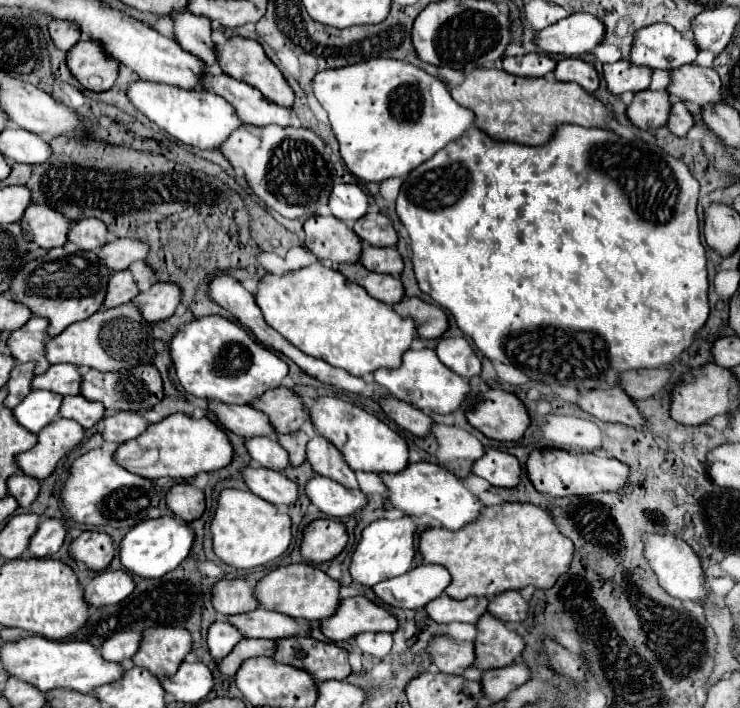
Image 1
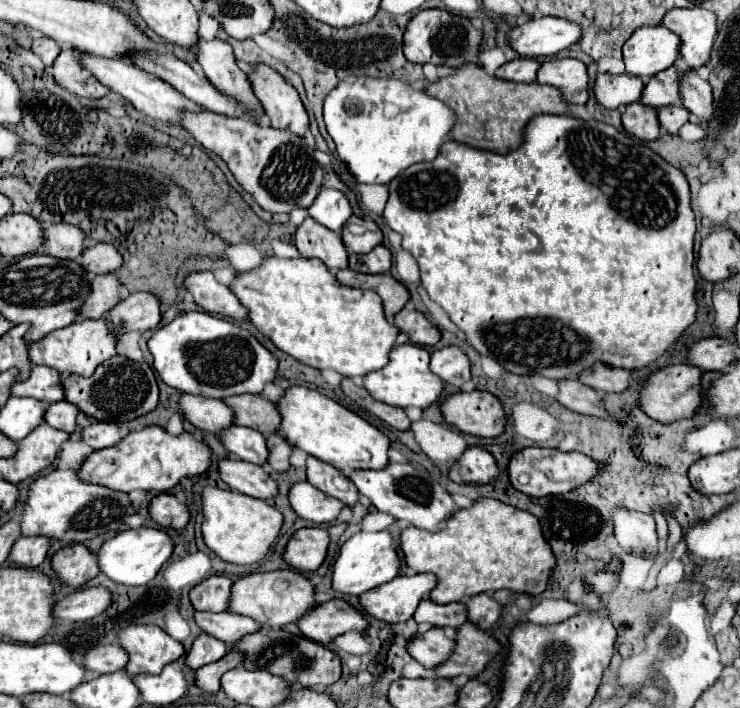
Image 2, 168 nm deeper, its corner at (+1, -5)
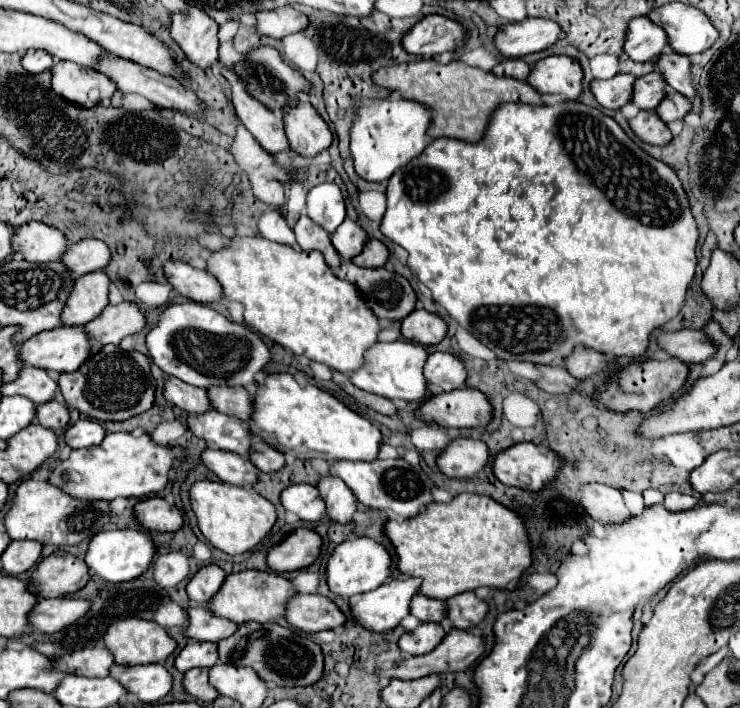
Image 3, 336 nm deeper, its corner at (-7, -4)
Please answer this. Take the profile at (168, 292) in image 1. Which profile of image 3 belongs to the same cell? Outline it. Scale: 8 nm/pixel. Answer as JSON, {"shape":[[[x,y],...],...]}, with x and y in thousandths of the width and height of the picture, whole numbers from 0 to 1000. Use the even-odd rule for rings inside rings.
{"shape":[[[164,427],[142,435],[128,452],[115,458],[120,469],[126,497],[134,497],[142,486],[161,486],[169,475],[191,469],[199,460],[199,449],[182,427]]]}

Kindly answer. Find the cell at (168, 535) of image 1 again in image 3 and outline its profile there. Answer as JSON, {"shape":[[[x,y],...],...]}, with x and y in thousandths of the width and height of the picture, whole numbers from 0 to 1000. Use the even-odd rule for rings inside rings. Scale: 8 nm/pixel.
{"shape":[[[177,746],[147,749],[147,751],[134,751],[131,757],[123,760],[120,777],[115,782],[115,797],[126,811],[142,816],[145,822],[172,822],[193,814],[204,802],[207,785],[209,785],[209,768],[199,751]]]}

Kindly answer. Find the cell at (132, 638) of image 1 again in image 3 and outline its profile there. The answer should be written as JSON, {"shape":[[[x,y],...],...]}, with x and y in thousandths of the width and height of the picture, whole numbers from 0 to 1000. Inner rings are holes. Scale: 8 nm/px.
{"shape":[[[112,915],[77,929],[74,938],[77,944],[104,955],[145,955],[155,932],[145,915]]]}

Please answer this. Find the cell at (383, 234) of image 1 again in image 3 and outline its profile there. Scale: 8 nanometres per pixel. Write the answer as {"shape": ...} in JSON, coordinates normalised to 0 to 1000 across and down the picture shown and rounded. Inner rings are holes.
{"shape":[[[469,308],[461,316],[461,322],[455,322],[447,331],[447,339],[450,339],[450,347],[455,350],[458,362],[464,367],[474,367],[477,362],[488,359],[488,350],[493,350],[493,339],[499,339],[499,333],[480,311]]]}

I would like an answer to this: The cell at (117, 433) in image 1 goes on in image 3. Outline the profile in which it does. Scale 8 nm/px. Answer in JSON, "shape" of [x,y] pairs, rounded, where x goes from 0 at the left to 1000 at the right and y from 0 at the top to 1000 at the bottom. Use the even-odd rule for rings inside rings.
{"shape":[[[104,593],[91,610],[88,610],[88,624],[96,633],[120,633],[123,627],[131,630],[139,624],[145,607],[128,596],[128,593]]]}

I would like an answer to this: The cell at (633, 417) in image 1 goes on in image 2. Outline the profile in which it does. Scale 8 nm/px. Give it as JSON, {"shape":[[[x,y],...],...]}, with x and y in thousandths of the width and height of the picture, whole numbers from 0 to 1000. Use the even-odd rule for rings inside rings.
{"shape":[[[761,535],[753,538],[753,544],[755,544],[753,566],[766,578],[788,586],[807,586],[807,589],[820,586],[815,575],[815,564],[804,549],[785,544],[780,535]]]}

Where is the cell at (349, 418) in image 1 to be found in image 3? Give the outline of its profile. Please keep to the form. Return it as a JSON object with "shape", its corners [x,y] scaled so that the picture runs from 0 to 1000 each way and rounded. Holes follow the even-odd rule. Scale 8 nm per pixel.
{"shape":[[[366,528],[350,542],[342,562],[342,593],[336,602],[342,610],[353,610],[355,621],[385,641],[399,641],[401,647],[439,647],[453,650],[491,650],[501,653],[509,647],[515,633],[515,610],[499,593],[472,579],[445,554],[423,542],[407,545],[393,528]]]}

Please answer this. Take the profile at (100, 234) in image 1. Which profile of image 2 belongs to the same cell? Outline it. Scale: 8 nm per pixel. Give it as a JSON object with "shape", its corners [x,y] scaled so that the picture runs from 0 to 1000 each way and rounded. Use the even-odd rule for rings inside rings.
{"shape":[[[64,318],[58,329],[55,355],[74,366],[104,366],[118,343],[118,335],[101,318]]]}

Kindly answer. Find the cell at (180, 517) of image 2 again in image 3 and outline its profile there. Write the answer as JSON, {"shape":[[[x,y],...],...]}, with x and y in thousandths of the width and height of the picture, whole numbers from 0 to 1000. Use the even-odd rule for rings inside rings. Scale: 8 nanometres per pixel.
{"shape":[[[199,703],[182,712],[185,734],[209,751],[236,751],[247,743],[247,723],[220,703]]]}

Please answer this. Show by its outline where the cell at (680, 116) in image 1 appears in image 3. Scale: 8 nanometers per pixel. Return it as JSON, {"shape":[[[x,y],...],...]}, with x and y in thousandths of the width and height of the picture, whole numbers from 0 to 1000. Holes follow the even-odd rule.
{"shape":[[[904,127],[899,141],[893,141],[893,147],[888,150],[888,161],[901,175],[926,167],[931,158],[934,158],[934,144],[926,136],[920,136],[918,130],[909,130],[909,127]]]}

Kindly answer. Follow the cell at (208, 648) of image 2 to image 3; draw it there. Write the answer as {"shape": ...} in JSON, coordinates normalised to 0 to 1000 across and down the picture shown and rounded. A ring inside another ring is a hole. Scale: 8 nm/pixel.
{"shape":[[[255,907],[236,929],[236,944],[253,949],[258,944],[285,944],[296,938],[296,921],[291,907]]]}

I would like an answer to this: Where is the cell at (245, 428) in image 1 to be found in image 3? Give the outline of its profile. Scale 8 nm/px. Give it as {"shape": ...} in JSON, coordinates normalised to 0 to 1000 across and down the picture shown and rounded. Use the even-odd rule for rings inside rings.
{"shape":[[[239,534],[223,537],[223,554],[220,556],[231,571],[242,573],[253,585],[272,585],[272,582],[288,579],[277,551],[272,551],[266,545],[255,545]]]}

